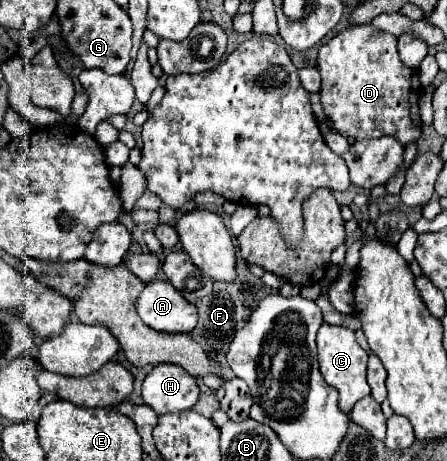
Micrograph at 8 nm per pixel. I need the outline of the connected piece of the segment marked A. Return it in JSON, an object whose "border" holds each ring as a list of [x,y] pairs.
{"border":[[[152,280],[146,284],[136,300],[136,312],[150,328],[158,332],[188,334],[198,320],[196,306],[186,302],[170,282],[162,280]]]}

